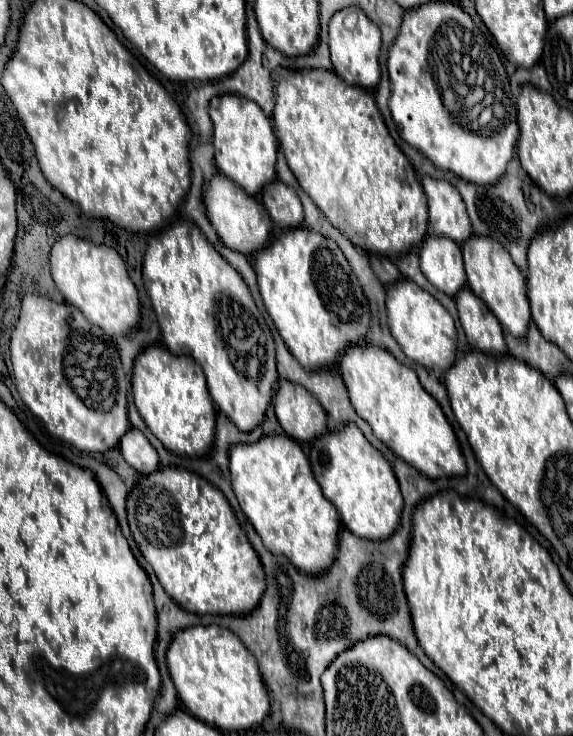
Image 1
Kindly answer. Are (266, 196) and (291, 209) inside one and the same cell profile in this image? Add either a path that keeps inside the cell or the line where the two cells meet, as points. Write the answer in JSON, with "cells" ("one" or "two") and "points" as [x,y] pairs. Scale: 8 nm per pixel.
{"cells":"one","points":[[283,194],[293,208]]}

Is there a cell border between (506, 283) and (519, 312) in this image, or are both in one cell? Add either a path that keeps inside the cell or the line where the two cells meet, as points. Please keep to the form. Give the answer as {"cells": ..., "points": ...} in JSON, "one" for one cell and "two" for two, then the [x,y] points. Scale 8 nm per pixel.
{"cells":"one","points":[[516,293],[520,311]]}

